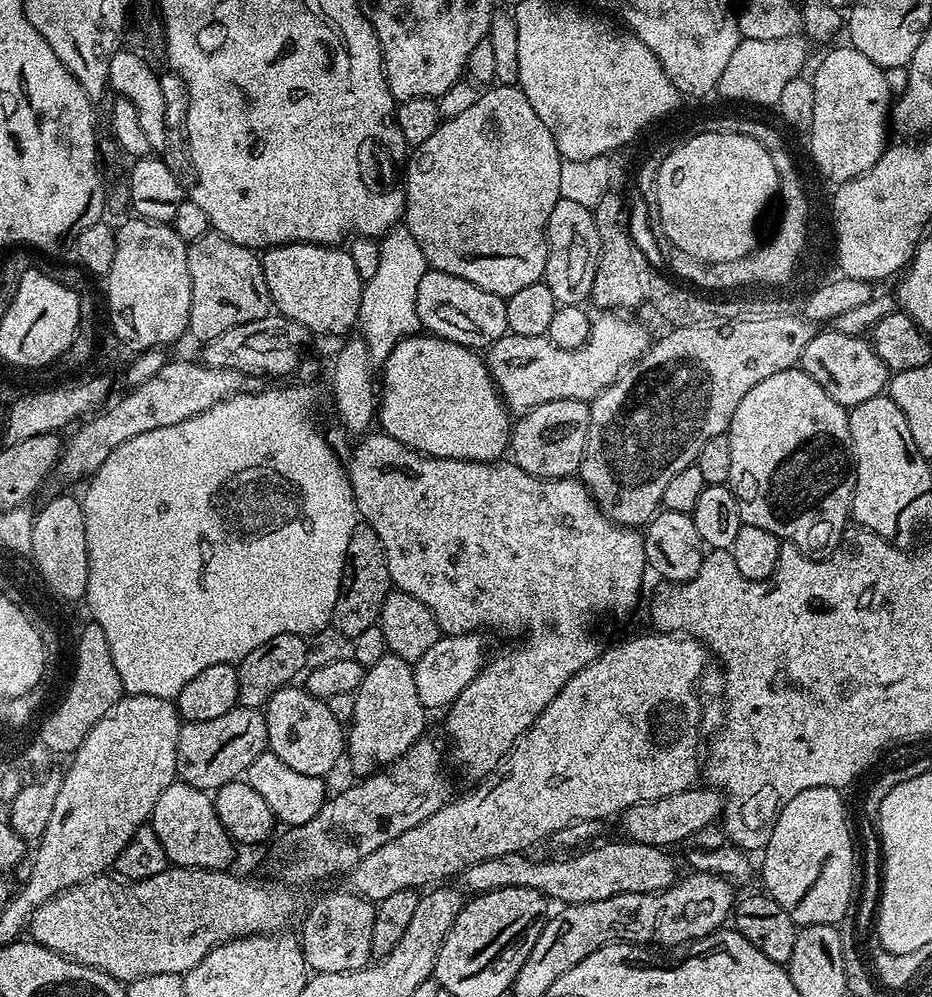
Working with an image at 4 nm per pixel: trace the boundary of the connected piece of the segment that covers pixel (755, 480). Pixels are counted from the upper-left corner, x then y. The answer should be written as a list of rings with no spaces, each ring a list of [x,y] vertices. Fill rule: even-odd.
[[[799,367],[770,374],[770,378],[758,382],[754,390],[747,392],[742,402],[738,402],[738,410],[734,410],[734,418],[726,433],[730,442],[727,485],[738,502],[743,523],[762,526],[762,530],[770,530],[770,534],[798,546],[813,558],[840,543],[850,524],[856,485],[856,473],[846,443],[850,438],[848,413],[849,409],[834,402],[834,398],[830,398],[830,394],[826,394],[826,390]]]

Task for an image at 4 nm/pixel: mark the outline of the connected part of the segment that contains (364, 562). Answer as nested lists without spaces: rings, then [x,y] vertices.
[[[358,522],[354,526],[354,534],[350,534],[350,546],[346,546],[344,577],[340,583],[338,602],[334,606],[331,627],[337,628],[348,637],[362,634],[362,630],[370,630],[370,626],[378,623],[382,602],[386,602],[393,588],[382,538],[374,534],[370,525]]]

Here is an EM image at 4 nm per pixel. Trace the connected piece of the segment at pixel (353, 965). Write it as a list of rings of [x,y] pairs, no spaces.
[[[351,890],[328,892],[312,904],[304,916],[304,929],[298,932],[300,949],[304,952],[305,965],[313,973],[353,972],[367,968],[373,959],[370,934],[374,934],[373,901],[356,895]]]

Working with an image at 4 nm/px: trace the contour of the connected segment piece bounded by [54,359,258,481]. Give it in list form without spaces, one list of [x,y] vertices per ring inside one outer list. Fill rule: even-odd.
[[[169,359],[162,370],[154,374],[154,378],[146,378],[146,382],[135,385],[130,390],[132,392],[122,397],[109,412],[101,411],[85,419],[75,429],[77,432],[69,440],[63,441],[60,459],[54,467],[55,475],[60,475],[64,480],[83,481],[97,472],[112,451],[122,446],[122,442],[144,434],[146,430],[158,430],[158,426],[186,422],[186,418],[194,418],[202,414],[202,410],[210,410],[210,406],[222,402],[233,393],[254,392],[257,388],[255,379],[243,372],[235,372],[233,368],[207,368],[203,362],[196,361],[195,364],[192,360]]]

